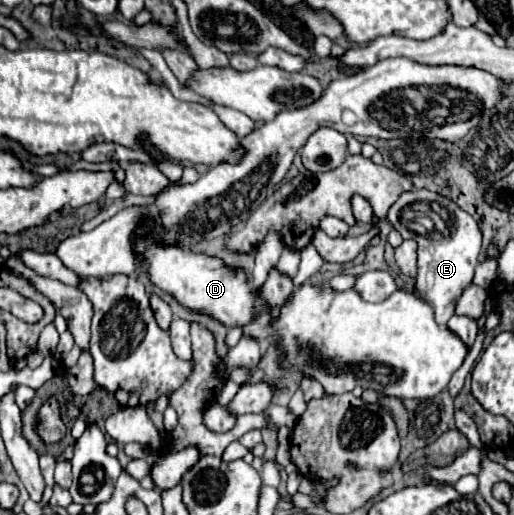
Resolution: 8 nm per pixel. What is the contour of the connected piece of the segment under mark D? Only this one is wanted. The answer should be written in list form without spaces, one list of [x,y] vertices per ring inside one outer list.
[[[140,223],[134,231],[132,243],[134,253],[142,259],[148,271],[148,279],[158,289],[170,293],[182,307],[218,319],[228,329],[242,327],[242,335],[254,337],[260,343],[276,341],[280,351],[280,369],[292,369],[300,377],[322,383],[322,387],[330,395],[340,395],[360,385],[362,389],[374,389],[398,399],[428,399],[448,387],[452,373],[462,365],[466,357],[466,345],[448,327],[440,329],[432,317],[432,307],[426,301],[420,301],[420,297],[416,297],[414,293],[396,291],[382,303],[368,303],[354,289],[334,291],[328,285],[304,283],[292,291],[292,295],[284,301],[280,313],[272,315],[272,307],[258,291],[254,291],[242,267],[230,267],[220,257],[194,253],[192,249],[182,245],[160,245],[154,235],[152,223]]]

